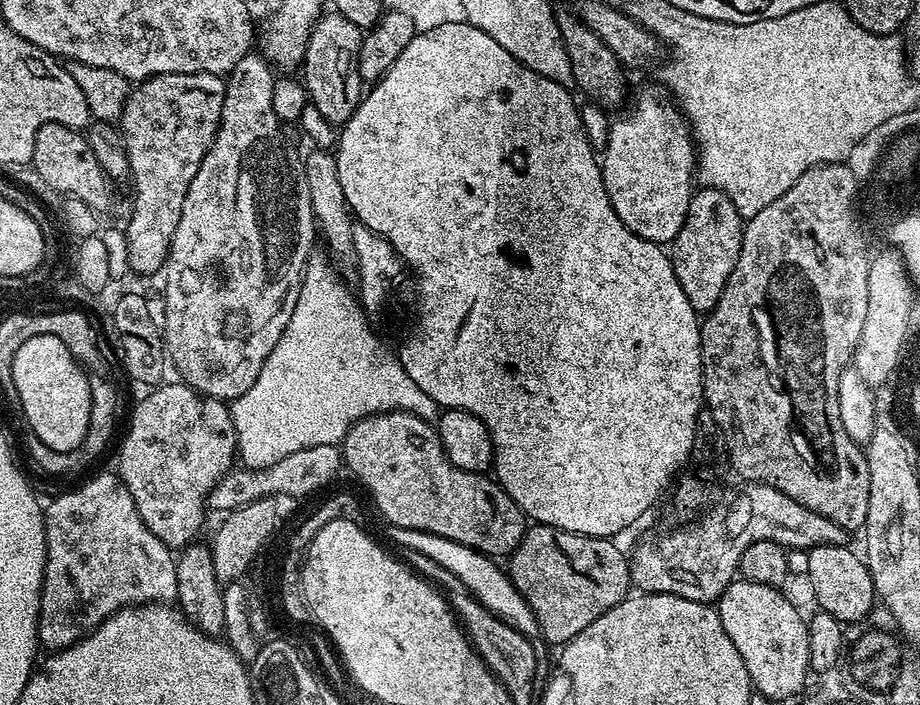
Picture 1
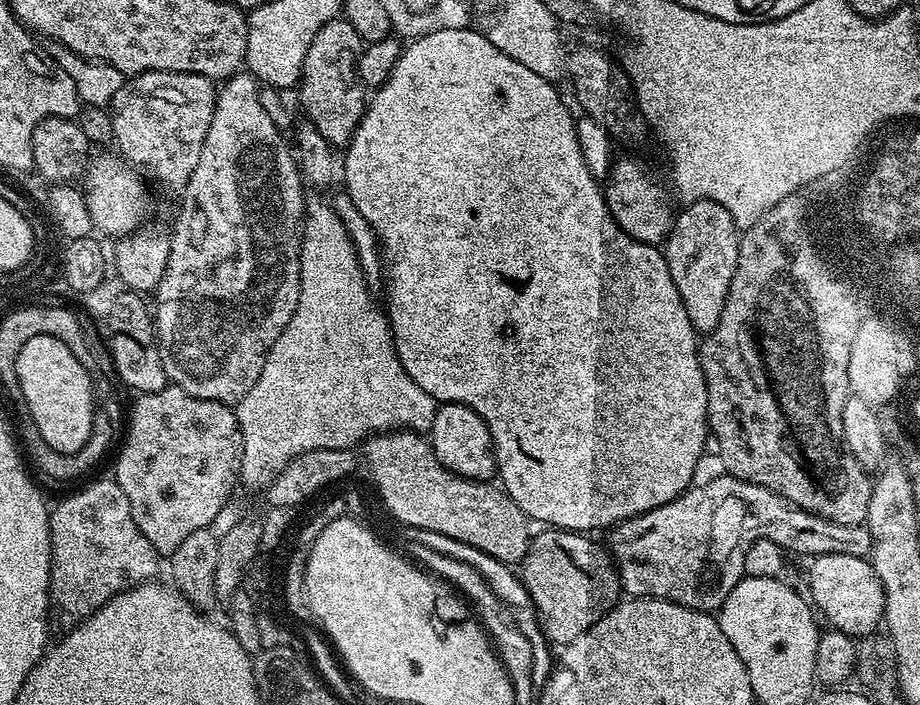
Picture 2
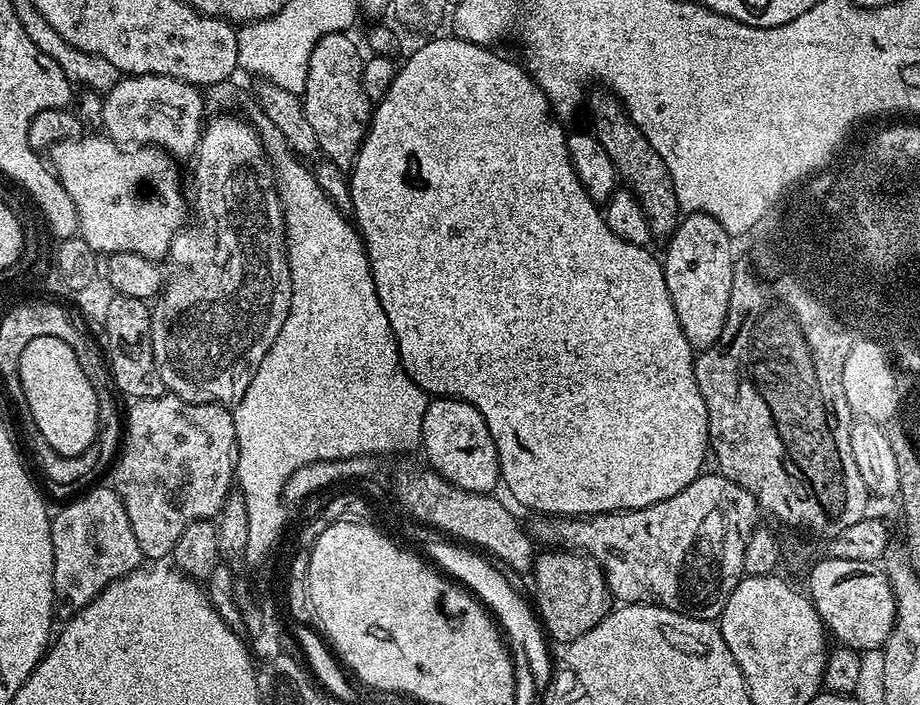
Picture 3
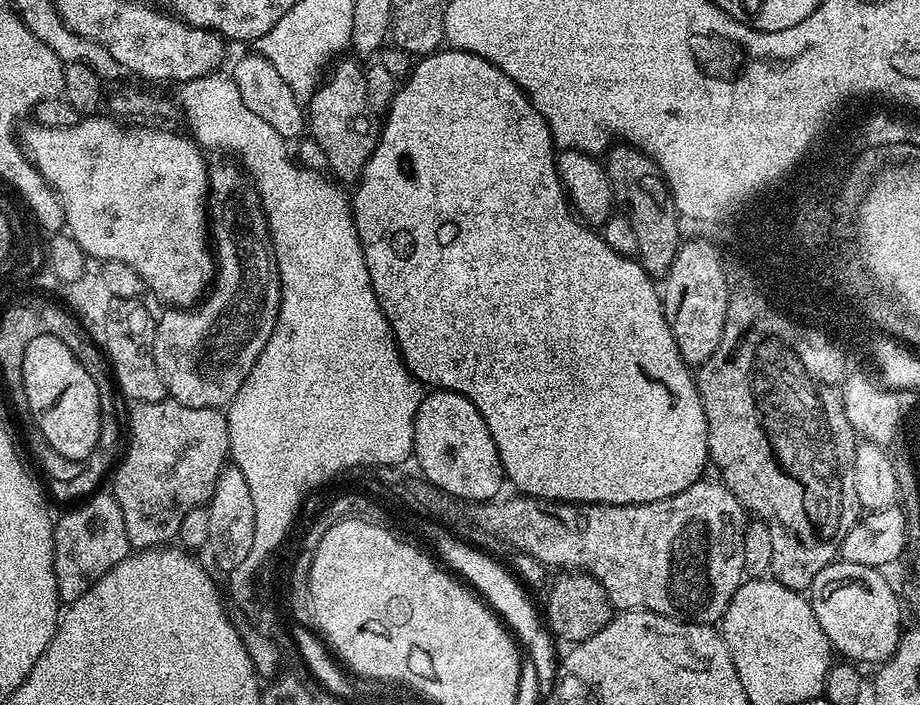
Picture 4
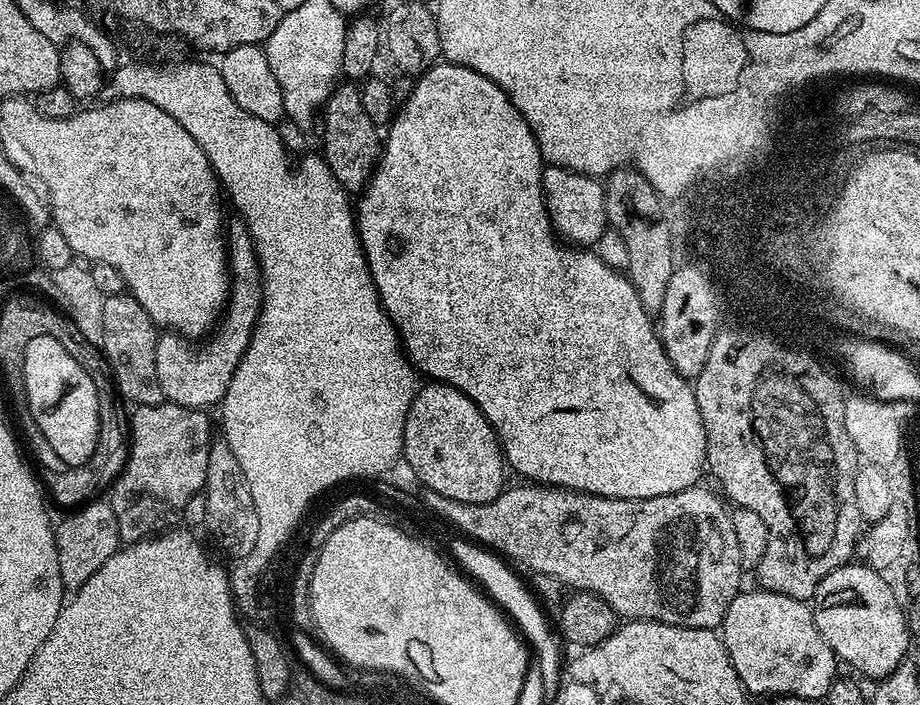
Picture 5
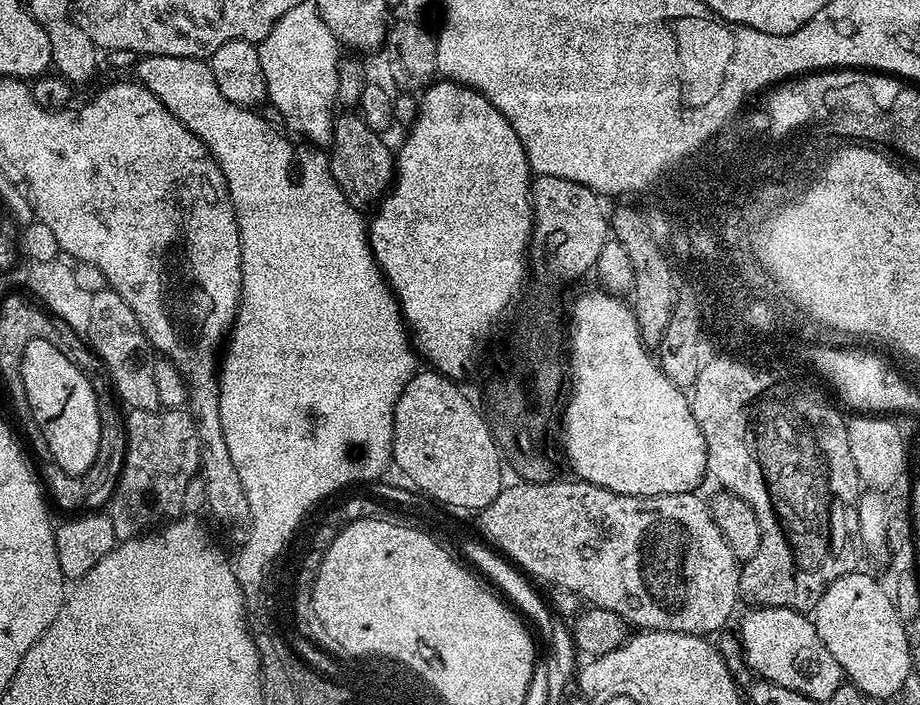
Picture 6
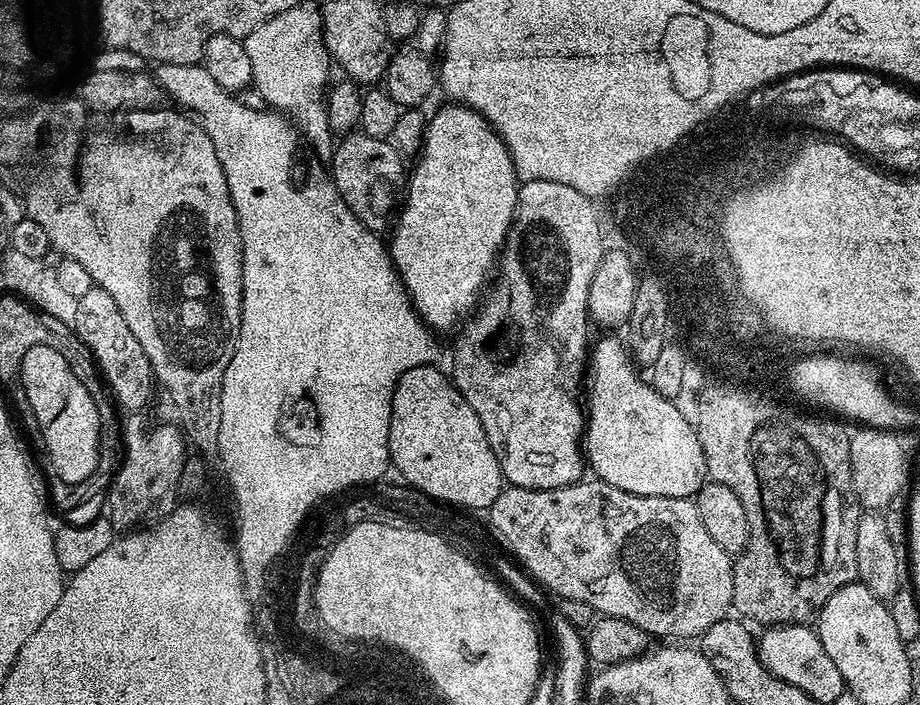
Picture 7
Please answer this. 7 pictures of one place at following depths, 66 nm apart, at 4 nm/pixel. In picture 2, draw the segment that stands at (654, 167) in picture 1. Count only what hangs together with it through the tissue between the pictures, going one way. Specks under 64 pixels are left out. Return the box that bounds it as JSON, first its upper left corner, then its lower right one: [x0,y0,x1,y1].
[604,159,674,245]

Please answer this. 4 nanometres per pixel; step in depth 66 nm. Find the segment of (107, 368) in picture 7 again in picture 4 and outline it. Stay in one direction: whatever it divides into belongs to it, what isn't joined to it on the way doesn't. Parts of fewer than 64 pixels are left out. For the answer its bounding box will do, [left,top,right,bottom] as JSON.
[102,299,165,404]

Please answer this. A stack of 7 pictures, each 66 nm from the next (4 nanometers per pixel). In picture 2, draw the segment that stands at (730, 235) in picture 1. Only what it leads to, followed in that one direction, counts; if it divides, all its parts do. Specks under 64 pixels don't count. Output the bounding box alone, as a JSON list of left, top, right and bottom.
[663,200,740,334]

